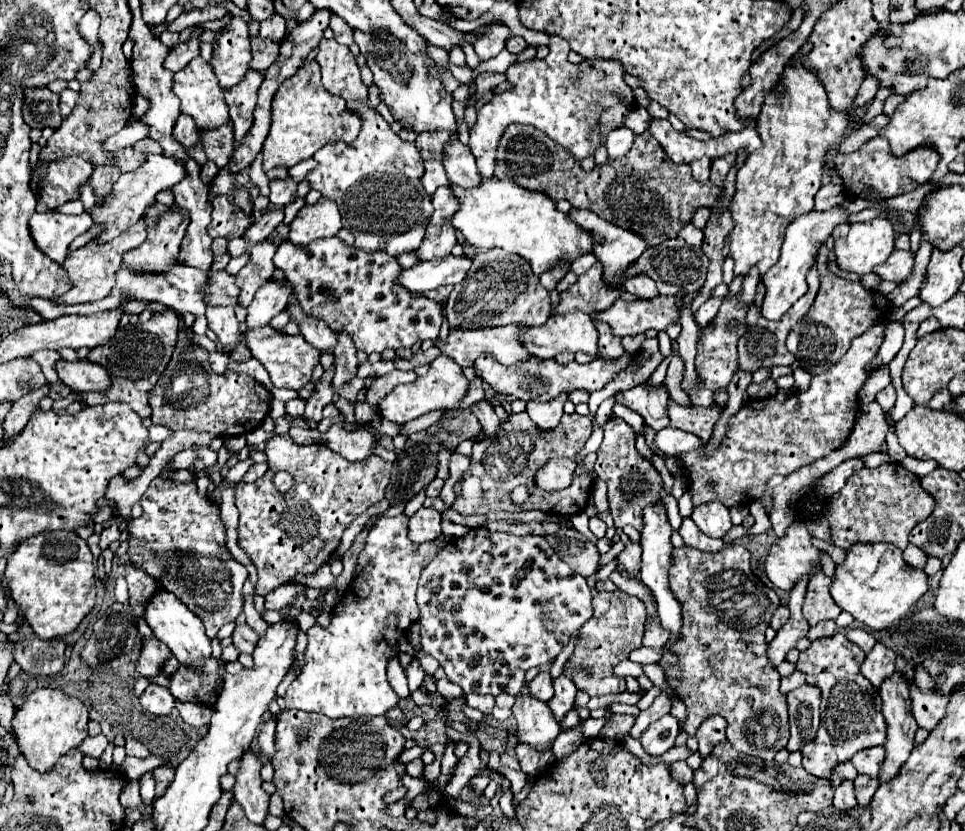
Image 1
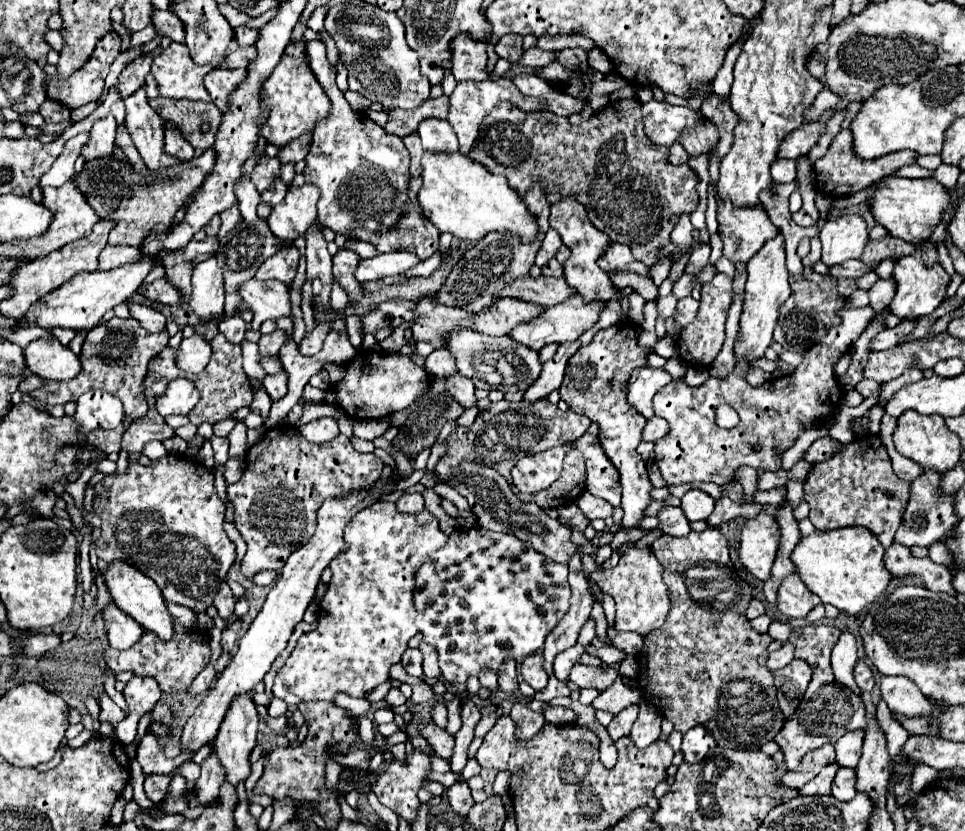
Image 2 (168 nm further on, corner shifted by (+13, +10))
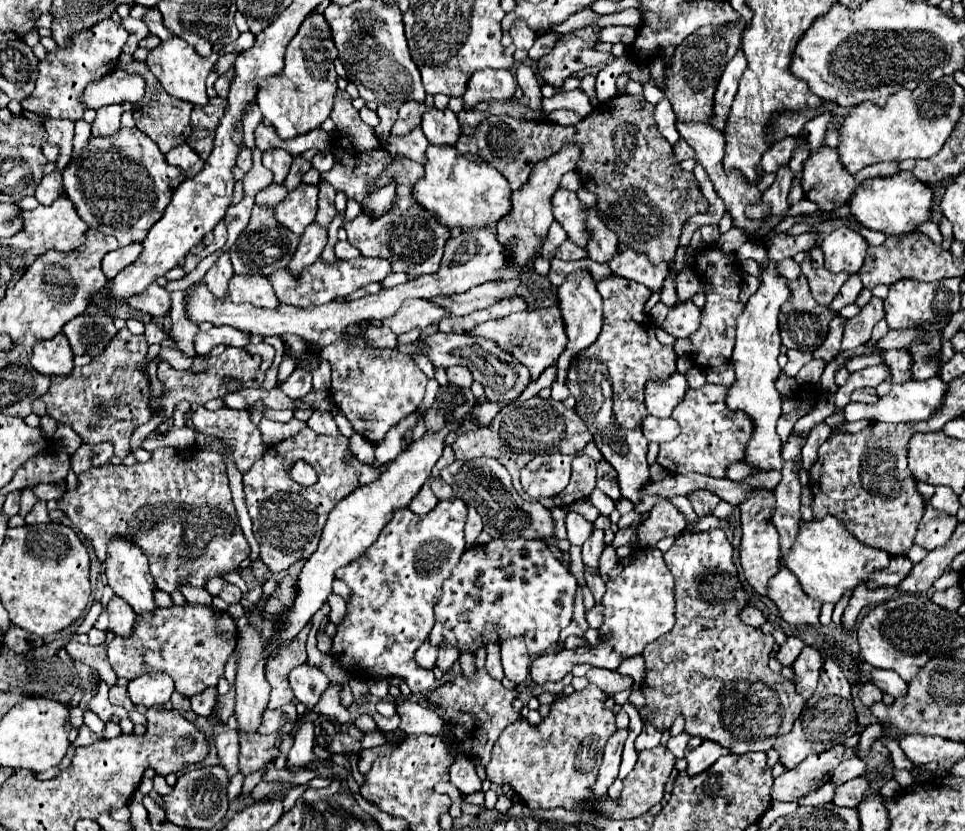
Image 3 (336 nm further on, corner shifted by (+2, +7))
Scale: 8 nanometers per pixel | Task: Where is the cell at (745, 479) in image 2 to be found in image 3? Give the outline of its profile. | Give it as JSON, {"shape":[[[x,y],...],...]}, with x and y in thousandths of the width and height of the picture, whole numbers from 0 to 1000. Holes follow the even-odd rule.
{"shape":[[[772,555],[760,557],[755,562],[755,576],[760,576],[760,579],[772,579],[776,572],[782,572],[782,567],[778,567],[778,562],[774,562]]]}

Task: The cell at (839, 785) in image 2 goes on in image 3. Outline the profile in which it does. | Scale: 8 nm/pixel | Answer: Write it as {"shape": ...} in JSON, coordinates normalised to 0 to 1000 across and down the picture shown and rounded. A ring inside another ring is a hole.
{"shape":[[[886,935],[865,949],[863,966],[869,971],[888,971],[894,964],[894,959],[898,957],[898,952],[901,952],[901,945],[898,945],[896,935]]]}

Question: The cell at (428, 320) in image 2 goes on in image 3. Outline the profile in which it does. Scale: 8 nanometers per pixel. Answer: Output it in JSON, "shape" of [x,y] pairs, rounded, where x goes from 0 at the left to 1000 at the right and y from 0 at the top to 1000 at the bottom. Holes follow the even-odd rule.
{"shape":[[[424,360],[416,367],[416,372],[405,381],[399,384],[397,391],[403,394],[407,401],[422,401],[426,396],[442,396],[449,389],[455,389],[459,381],[467,381],[467,377],[442,360]]]}

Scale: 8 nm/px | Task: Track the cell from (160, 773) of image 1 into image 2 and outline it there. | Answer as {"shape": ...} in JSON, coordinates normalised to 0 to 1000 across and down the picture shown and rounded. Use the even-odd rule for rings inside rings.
{"shape":[[[158,931],[158,934],[151,934],[149,953],[151,953],[151,958],[160,968],[168,968],[170,958],[174,955],[174,943],[176,943],[174,934],[170,934],[170,931]]]}

